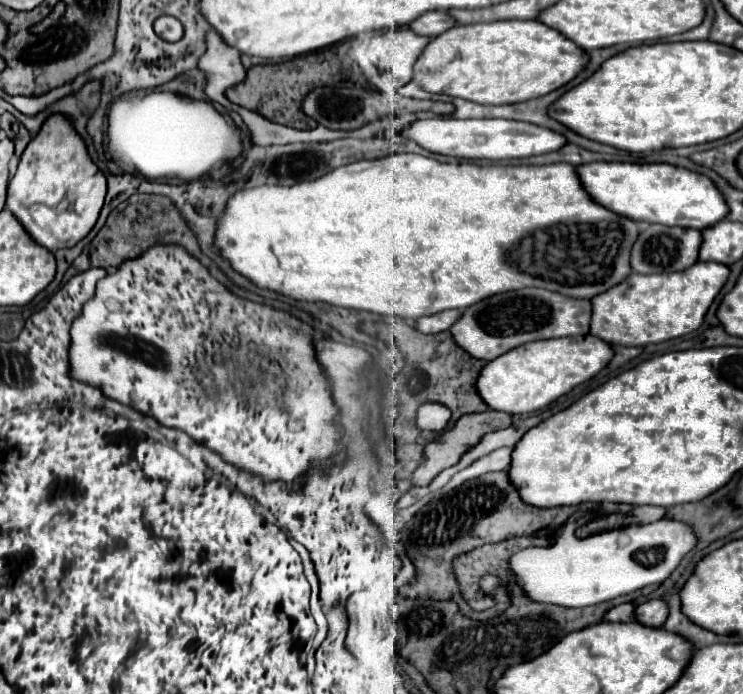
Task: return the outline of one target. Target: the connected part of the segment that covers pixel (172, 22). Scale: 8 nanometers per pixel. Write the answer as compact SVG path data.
M161 16L155 20L155 32L167 42L177 42L181 38L181 24L173 16Z

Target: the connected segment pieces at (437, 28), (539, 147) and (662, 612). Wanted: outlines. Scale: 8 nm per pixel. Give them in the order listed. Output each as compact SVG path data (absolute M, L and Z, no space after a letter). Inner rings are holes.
M425 12L409 24L409 28L415 34L429 36L429 38L435 38L437 34L443 34L445 30L449 30L453 26L455 26L455 22L447 12Z
M429 118L415 120L399 132L399 136L417 142L433 154L465 158L465 160L513 160L547 154L565 144L565 138L541 126L513 122L513 120L455 120L455 118Z
M649 600L635 608L635 620L649 628L661 628L667 620L667 602L665 600Z

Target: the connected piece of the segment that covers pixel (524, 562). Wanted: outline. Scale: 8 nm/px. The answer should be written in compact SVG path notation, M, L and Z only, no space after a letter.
M657 520L643 526L601 532L577 538L563 532L553 546L525 548L509 558L509 574L533 602L555 604L563 608L585 608L631 594L651 584L661 584L697 544L695 534L683 522Z

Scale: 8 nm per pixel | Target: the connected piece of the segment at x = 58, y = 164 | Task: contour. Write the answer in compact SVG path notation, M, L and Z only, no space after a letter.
M55 114L45 120L39 134L31 138L21 154L17 172L7 188L5 208L37 244L55 252L73 248L91 232L103 208L105 192L105 176L91 162L83 140L61 114Z

